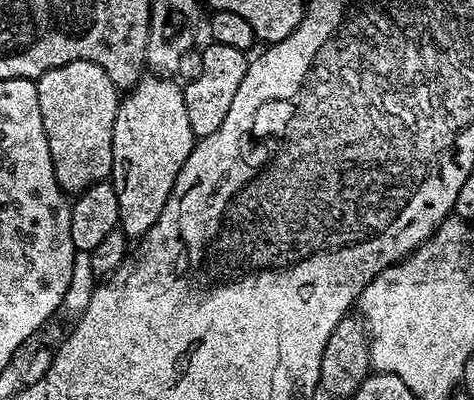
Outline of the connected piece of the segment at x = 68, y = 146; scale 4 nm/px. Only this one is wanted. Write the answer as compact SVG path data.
M77 60L45 72L37 79L35 87L41 120L45 124L45 136L49 140L53 172L56 173L57 184L63 193L78 196L93 184L110 179L113 164L113 120L121 101L120 91L115 89L113 80L109 80L107 73L97 64Z

